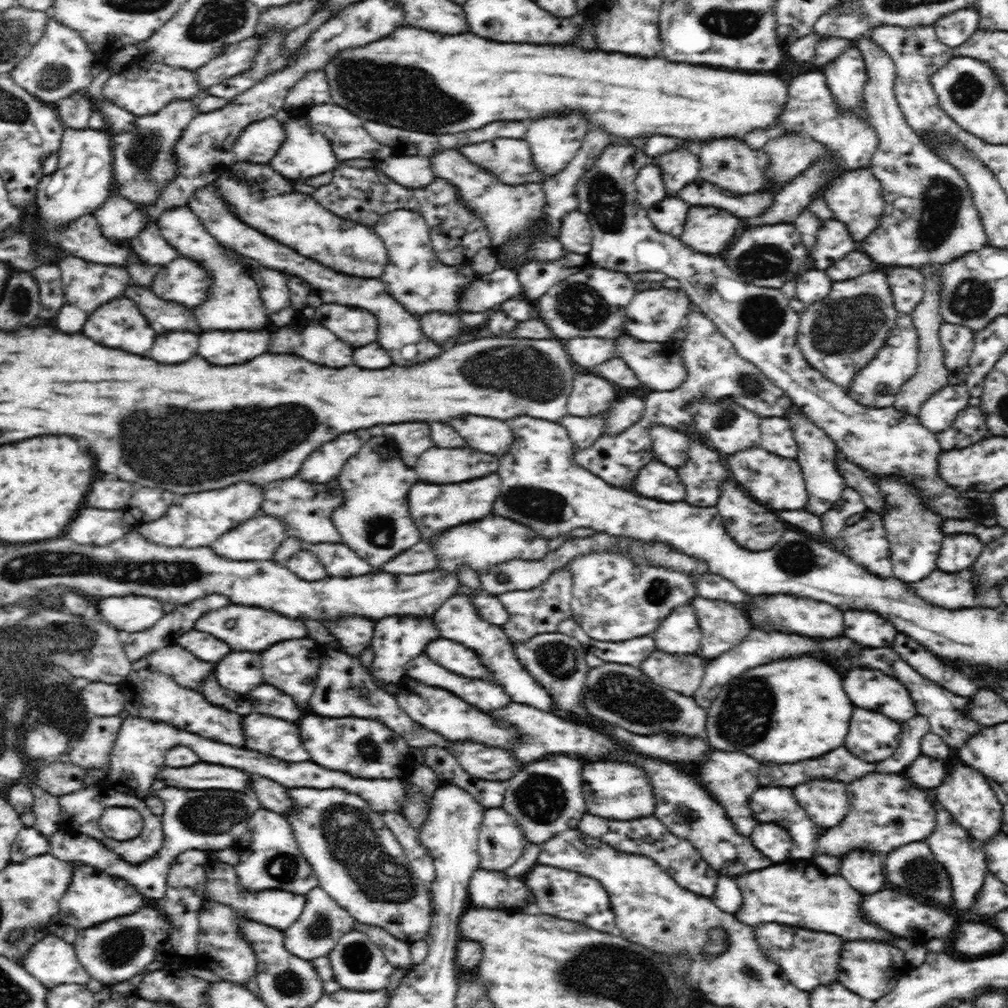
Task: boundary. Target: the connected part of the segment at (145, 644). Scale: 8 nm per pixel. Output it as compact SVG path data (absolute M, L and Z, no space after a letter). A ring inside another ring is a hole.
M212 594L193 600L192 604L176 605L173 611L166 613L154 628L136 633L119 631L127 659L131 663L136 662L158 648L176 644L176 638L194 628L198 618L222 606L228 606L228 598Z

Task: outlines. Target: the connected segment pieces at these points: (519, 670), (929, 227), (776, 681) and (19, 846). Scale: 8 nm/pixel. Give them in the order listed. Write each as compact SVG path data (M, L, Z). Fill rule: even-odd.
M458 593L448 597L448 600L445 600L444 604L441 604L440 608L431 615L431 619L439 636L460 642L477 654L480 662L492 672L494 683L503 687L512 702L533 706L542 712L552 712L552 714L558 712L548 691L536 682L524 665L520 664L513 649L513 641L508 638L502 627L486 622L477 613L476 607L471 603L468 595Z
M867 36L856 40L854 46L861 52L867 72L867 81L863 90L863 100L868 113L867 122L876 131L879 140L868 168L881 182L886 202L880 226L862 242L862 250L875 264L916 269L927 265L949 264L964 254L981 250L985 247L987 235L981 216L974 206L968 183L951 164L936 156L906 122L904 113L900 111L894 96L894 78L896 78L894 61L878 43Z
M798 656L798 658L786 658L776 660L770 664L762 664L756 668L745 670L744 674L736 676L732 682L728 682L720 692L718 698L708 708L708 724L706 724L706 738L710 746L718 750L730 750L730 752L744 752L760 762L778 762L778 764L792 764L798 760L808 760L822 756L840 744L844 744L844 736L850 726L854 704L844 692L842 676L828 664L812 658L812 656ZM762 718L774 718L770 720L770 732L764 736L762 742Z
M23 826L12 844L10 861L22 863L34 856L50 853L50 843L47 836L40 834L33 826Z

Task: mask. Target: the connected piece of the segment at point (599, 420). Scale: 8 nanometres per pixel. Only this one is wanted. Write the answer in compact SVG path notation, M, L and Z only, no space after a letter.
M611 406L606 412L602 412L598 416L588 416L588 418L566 415L559 420L559 423L566 428L573 446L577 450L584 450L584 448L592 446L594 440L602 436L610 409Z

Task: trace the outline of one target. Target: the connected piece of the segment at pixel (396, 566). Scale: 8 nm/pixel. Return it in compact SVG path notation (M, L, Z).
M421 540L408 550L400 552L398 556L385 562L379 569L380 572L390 574L412 575L420 572L432 571L437 568L437 556L428 541Z

